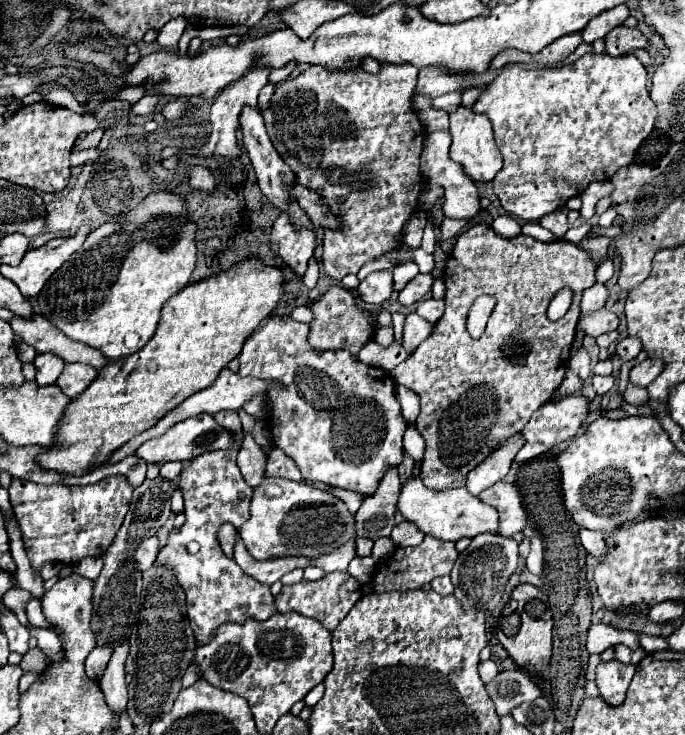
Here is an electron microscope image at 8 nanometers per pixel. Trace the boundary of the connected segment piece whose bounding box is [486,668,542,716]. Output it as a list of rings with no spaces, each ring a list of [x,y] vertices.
[[[514,668],[508,672],[500,672],[492,684],[486,686],[498,716],[510,714],[522,702],[532,702],[534,698],[542,696],[540,686],[528,676],[526,670]]]

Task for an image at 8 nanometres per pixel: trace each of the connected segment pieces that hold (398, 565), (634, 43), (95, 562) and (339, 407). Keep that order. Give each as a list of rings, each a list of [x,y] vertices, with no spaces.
[[[426,536],[424,542],[420,546],[410,546],[410,548],[396,548],[396,552],[392,556],[388,556],[388,562],[380,562],[376,564],[376,574],[374,574],[374,592],[384,594],[384,592],[392,592],[392,590],[414,590],[414,588],[422,588],[424,584],[430,584],[434,578],[438,576],[446,576],[450,574],[454,562],[456,562],[458,550],[454,548],[454,542],[446,542],[446,540],[438,540],[434,536]]]
[[[616,26],[608,36],[606,36],[606,52],[610,56],[620,56],[636,48],[646,46],[646,36],[638,32],[638,28],[626,28],[626,26]]]
[[[98,556],[98,558],[84,558],[75,566],[75,572],[90,578],[90,580],[94,580],[94,576],[100,574],[102,564],[104,564],[102,556]]]
[[[272,316],[268,318],[244,344],[240,360],[240,376],[256,376],[270,384],[268,404],[270,414],[266,426],[272,434],[276,448],[286,452],[302,472],[306,480],[322,480],[328,486],[354,490],[364,496],[376,492],[380,480],[390,468],[396,468],[404,460],[402,436],[408,422],[402,416],[400,402],[396,400],[396,384],[392,374],[382,368],[362,364],[348,350],[338,352],[314,352],[306,344],[310,332],[308,324],[296,322],[292,318]]]

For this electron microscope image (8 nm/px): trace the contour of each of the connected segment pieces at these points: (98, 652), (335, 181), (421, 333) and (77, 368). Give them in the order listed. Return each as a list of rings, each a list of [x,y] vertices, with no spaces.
[[[94,648],[86,658],[86,674],[92,680],[98,680],[98,676],[106,670],[108,662],[110,662],[110,650],[108,648]]]
[[[384,64],[380,74],[368,74],[364,70],[352,72],[328,72],[322,66],[310,66],[294,80],[280,82],[270,108],[260,110],[268,136],[282,156],[282,160],[296,174],[296,182],[316,192],[330,212],[342,220],[342,228],[326,228],[322,266],[334,280],[342,280],[346,274],[358,274],[362,264],[392,252],[402,244],[404,224],[420,210],[418,196],[424,190],[420,174],[420,152],[424,144],[424,128],[412,110],[412,94],[418,82],[418,68],[412,64]]]
[[[412,312],[410,316],[406,316],[406,324],[404,324],[404,342],[402,346],[408,352],[414,352],[414,348],[418,348],[418,344],[422,344],[430,332],[434,330],[434,324],[424,320],[422,316],[418,316],[416,312]]]
[[[66,364],[62,376],[58,376],[58,388],[62,388],[62,392],[66,392],[66,396],[76,398],[78,394],[82,394],[90,382],[96,378],[98,370],[86,364]]]

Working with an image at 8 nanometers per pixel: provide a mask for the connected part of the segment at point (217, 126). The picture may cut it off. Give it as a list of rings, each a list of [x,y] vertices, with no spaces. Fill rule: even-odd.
[[[252,68],[244,78],[240,78],[238,82],[226,86],[216,102],[212,104],[212,112],[210,112],[210,118],[212,118],[212,134],[208,138],[206,144],[198,146],[196,148],[183,149],[182,147],[171,146],[166,147],[161,151],[160,162],[164,158],[184,152],[184,154],[190,154],[190,156],[200,156],[200,158],[214,158],[214,156],[222,156],[230,162],[238,162],[240,160],[240,154],[242,154],[242,146],[238,144],[238,138],[236,138],[236,130],[240,128],[240,114],[242,114],[242,108],[250,106],[250,108],[256,108],[258,104],[258,94],[260,90],[268,84],[268,74],[270,74],[270,68]]]

